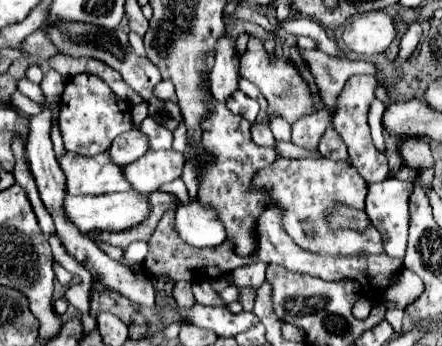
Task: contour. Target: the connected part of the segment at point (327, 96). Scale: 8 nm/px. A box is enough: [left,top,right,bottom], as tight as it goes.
[300,50,376,116]

